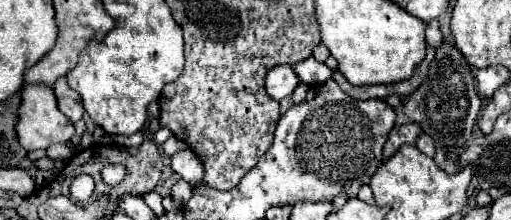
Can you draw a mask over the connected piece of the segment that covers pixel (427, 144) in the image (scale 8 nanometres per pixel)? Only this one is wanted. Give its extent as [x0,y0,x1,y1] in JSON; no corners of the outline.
[416,134,434,156]

